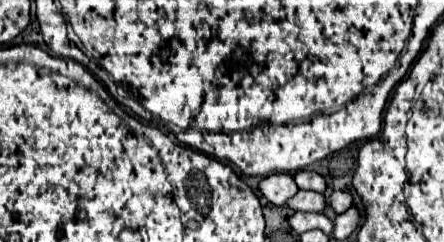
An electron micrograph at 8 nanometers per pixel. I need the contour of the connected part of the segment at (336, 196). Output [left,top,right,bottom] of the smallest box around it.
[329,190,353,214]

